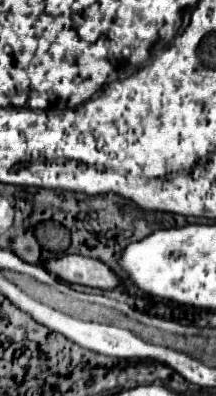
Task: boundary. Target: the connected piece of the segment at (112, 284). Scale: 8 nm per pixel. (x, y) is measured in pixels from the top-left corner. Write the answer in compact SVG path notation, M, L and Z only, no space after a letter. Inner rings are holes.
M83 255L51 257L41 267L49 271L49 275L65 283L77 283L77 285L99 287L99 289L115 289L119 285L117 275L105 263Z

